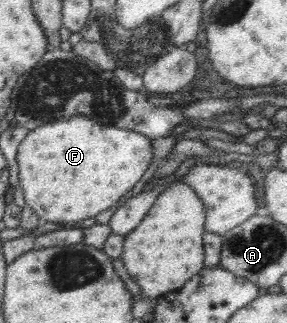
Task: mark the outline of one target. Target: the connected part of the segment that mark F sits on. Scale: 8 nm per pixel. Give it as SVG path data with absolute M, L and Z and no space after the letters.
M71 116L67 120L57 120L29 130L17 149L19 186L23 189L26 206L37 214L42 223L49 221L53 224L85 220L111 208L141 180L154 157L152 139L133 130L97 124L87 116Z

